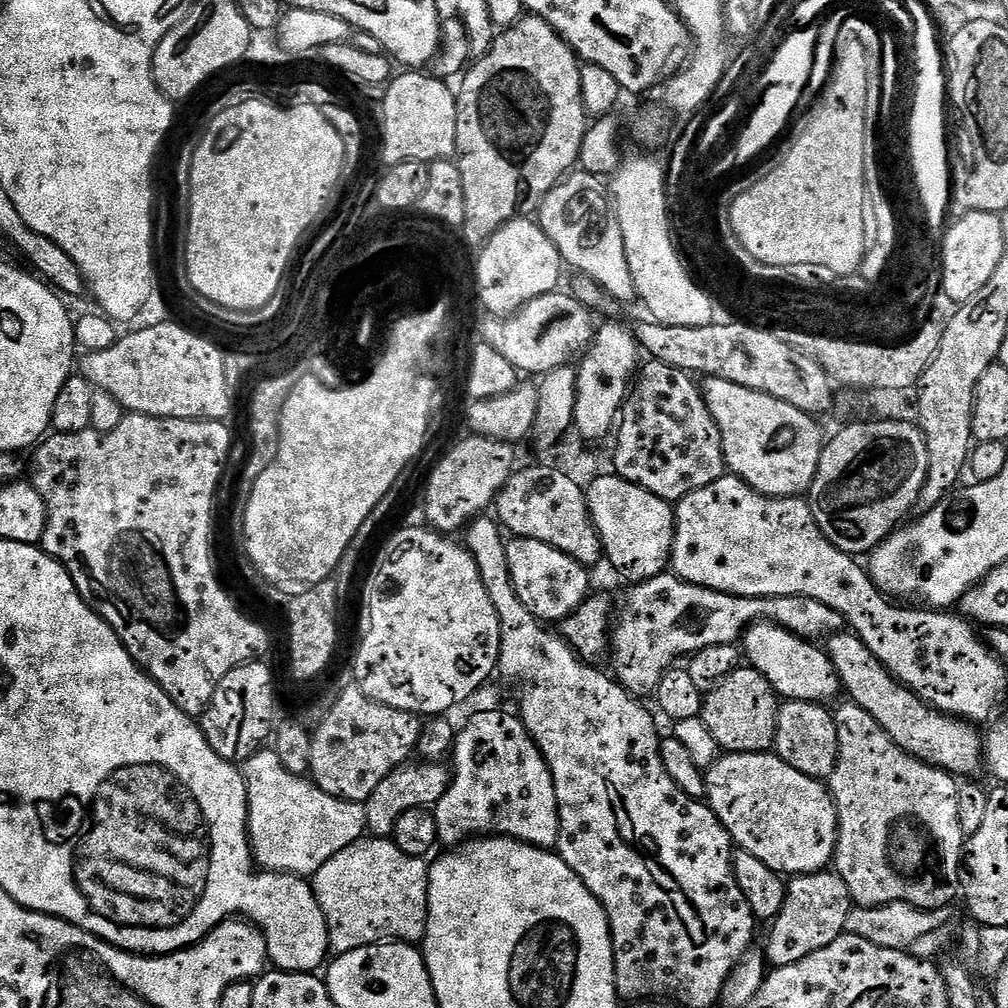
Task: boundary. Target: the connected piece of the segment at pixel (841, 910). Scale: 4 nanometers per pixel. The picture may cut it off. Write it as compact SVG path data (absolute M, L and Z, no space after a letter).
M825 870L793 876L787 881L786 898L782 902L782 910L770 921L772 928L768 932L768 945L762 951L767 963L772 968L790 966L814 954L814 950L822 950L830 946L839 936L845 935L846 918L854 907L850 898L850 890L846 890L846 882L834 870Z

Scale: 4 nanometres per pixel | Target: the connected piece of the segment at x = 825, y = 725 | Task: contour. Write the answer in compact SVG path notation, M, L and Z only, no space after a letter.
M784 700L776 719L775 755L782 762L794 766L798 774L824 782L834 774L838 762L838 726L836 717L827 712L823 703L815 704L809 700Z

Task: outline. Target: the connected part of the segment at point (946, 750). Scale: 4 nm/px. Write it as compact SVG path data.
M841 630L827 637L826 651L840 679L841 689L846 696L848 692L847 699L869 712L898 747L957 778L975 777L972 775L982 768L982 736L976 733L975 723L957 720L929 708L905 684L892 677L851 631Z

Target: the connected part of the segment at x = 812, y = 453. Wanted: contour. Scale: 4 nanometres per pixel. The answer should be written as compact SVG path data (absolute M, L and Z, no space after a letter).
M703 377L704 401L722 438L727 471L764 496L803 497L816 477L822 439L811 415L726 378Z

